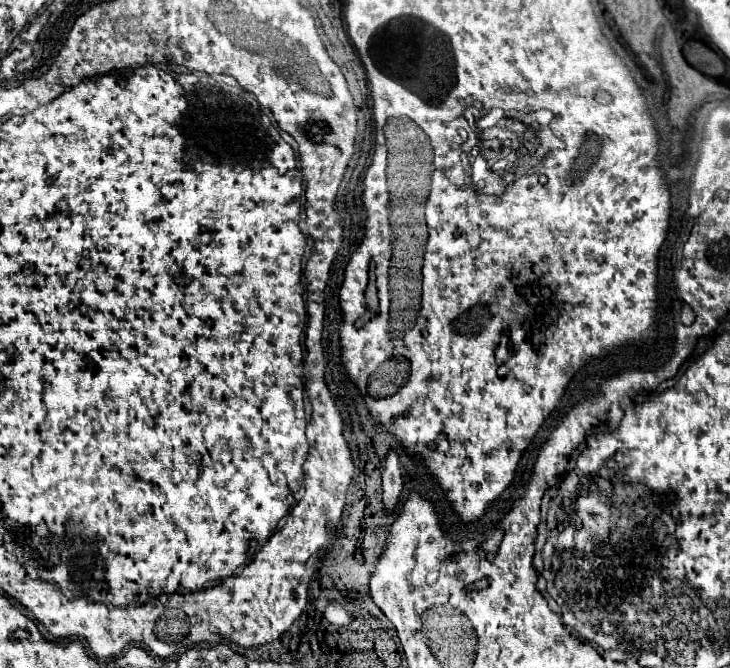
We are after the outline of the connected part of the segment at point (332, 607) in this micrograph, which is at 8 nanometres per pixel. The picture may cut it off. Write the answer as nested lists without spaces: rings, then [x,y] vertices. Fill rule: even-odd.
[[[330,602],[326,612],[324,612],[324,616],[326,616],[326,620],[330,624],[338,624],[338,626],[344,626],[344,624],[352,622],[352,616],[338,602]]]

